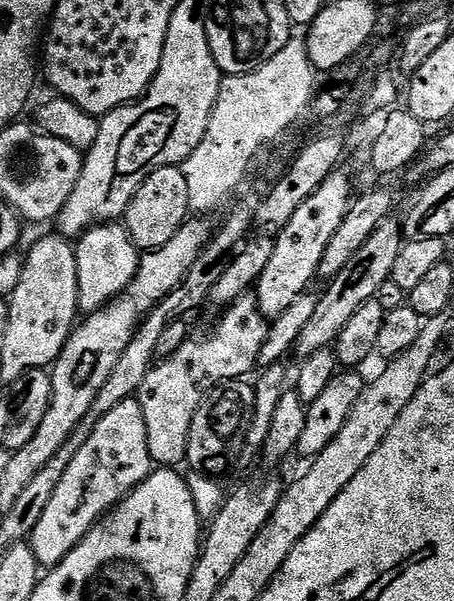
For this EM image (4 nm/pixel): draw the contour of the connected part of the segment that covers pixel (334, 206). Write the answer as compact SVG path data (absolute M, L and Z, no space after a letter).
M337 170L317 186L317 190L289 218L289 222L281 229L278 229L275 236L273 254L261 274L257 285L257 299L259 308L264 316L274 318L285 314L297 298L301 298L308 291L311 279L319 276L321 258L325 258L325 250L333 234L337 234L337 226L345 218L353 199L351 192L351 176L344 170Z

